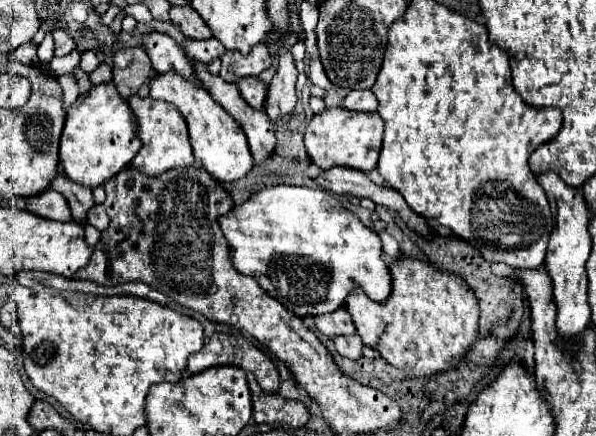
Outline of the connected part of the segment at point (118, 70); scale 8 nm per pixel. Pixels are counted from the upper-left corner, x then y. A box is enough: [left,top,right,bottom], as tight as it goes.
[113,47,151,99]

